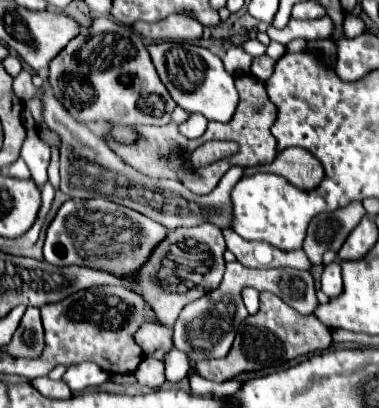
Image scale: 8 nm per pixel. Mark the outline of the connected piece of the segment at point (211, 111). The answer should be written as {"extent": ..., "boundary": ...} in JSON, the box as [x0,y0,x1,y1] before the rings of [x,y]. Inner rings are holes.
{"extent":[148,41,238,123],"boundary":[[[188,41],[148,45],[148,53],[156,65],[162,83],[184,111],[202,113],[208,121],[228,123],[232,119],[238,105],[238,91],[234,87],[232,75],[224,69],[218,55],[204,47],[190,45]]]}

